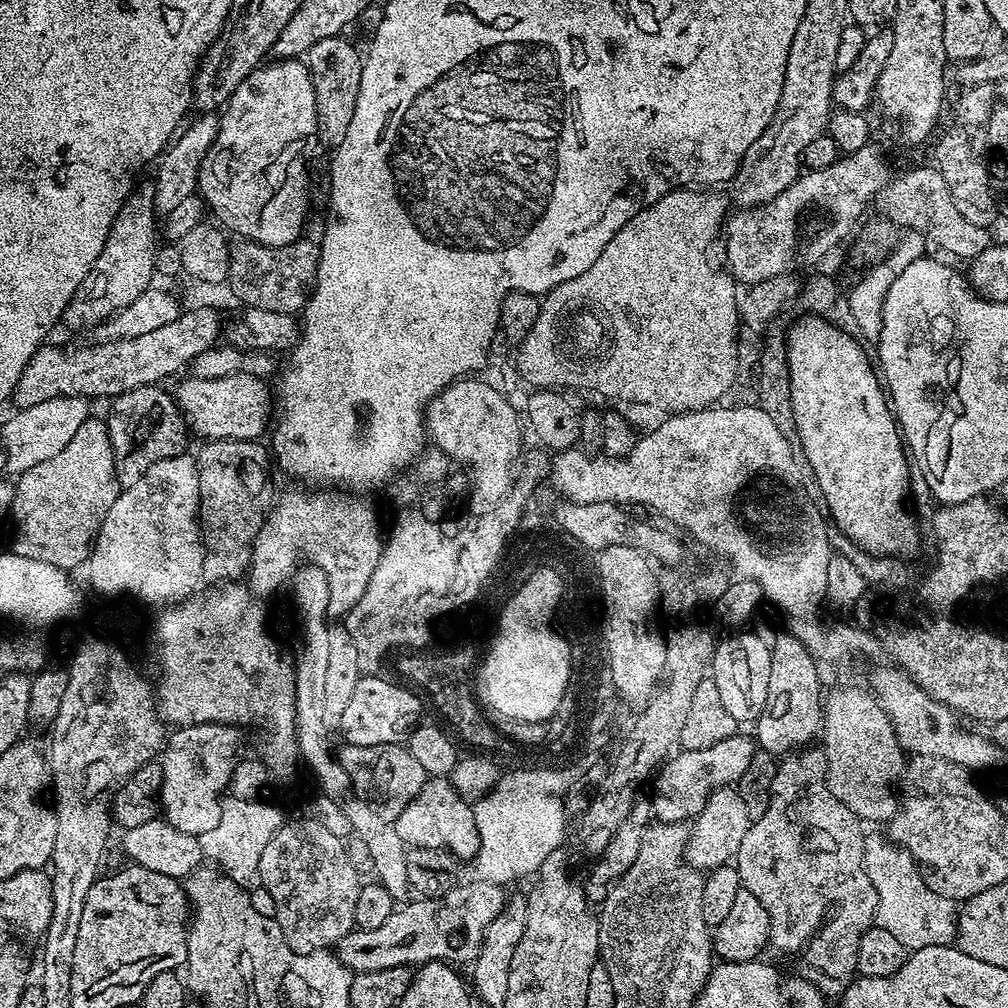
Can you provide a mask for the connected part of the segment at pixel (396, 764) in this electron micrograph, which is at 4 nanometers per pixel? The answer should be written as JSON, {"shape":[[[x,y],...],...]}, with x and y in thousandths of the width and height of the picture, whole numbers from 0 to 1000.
{"shape":[[[341,738],[335,746],[338,764],[346,769],[351,790],[367,800],[376,811],[392,815],[395,808],[407,800],[407,796],[427,773],[425,766],[407,748],[401,738],[380,738],[379,740],[351,740]]]}

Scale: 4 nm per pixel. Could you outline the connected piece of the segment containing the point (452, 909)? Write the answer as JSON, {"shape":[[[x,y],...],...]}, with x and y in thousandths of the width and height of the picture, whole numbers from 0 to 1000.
{"shape":[[[468,871],[465,877],[453,876],[445,885],[432,891],[409,891],[390,900],[387,911],[371,923],[352,923],[342,927],[331,938],[331,947],[336,950],[346,964],[366,964],[367,962],[387,962],[387,958],[416,958],[429,952],[443,954],[449,958],[467,957],[480,934],[480,925],[494,911],[502,896],[501,882],[495,877],[487,877],[475,871]]]}

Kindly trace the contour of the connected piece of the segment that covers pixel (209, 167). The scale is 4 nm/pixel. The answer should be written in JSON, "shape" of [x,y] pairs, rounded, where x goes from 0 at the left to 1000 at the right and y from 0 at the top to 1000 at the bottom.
{"shape":[[[274,58],[269,62],[252,68],[217,112],[218,128],[199,163],[196,190],[227,231],[235,230],[238,238],[250,238],[265,246],[282,246],[299,237],[298,229],[306,214],[306,154],[315,143],[313,102],[306,64],[301,59]]]}

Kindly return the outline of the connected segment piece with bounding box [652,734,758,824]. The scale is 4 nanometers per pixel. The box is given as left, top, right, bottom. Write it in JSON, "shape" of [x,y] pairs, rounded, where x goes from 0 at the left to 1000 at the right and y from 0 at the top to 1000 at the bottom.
{"shape":[[[731,728],[720,732],[716,736],[708,736],[708,740],[700,740],[692,744],[675,744],[661,753],[657,761],[650,767],[649,784],[651,787],[647,790],[647,806],[652,814],[657,817],[674,817],[683,815],[689,812],[700,800],[701,794],[706,786],[712,785],[713,782],[733,779],[733,774],[741,768],[746,762],[746,753],[752,747],[752,739],[745,729],[737,730]]]}

